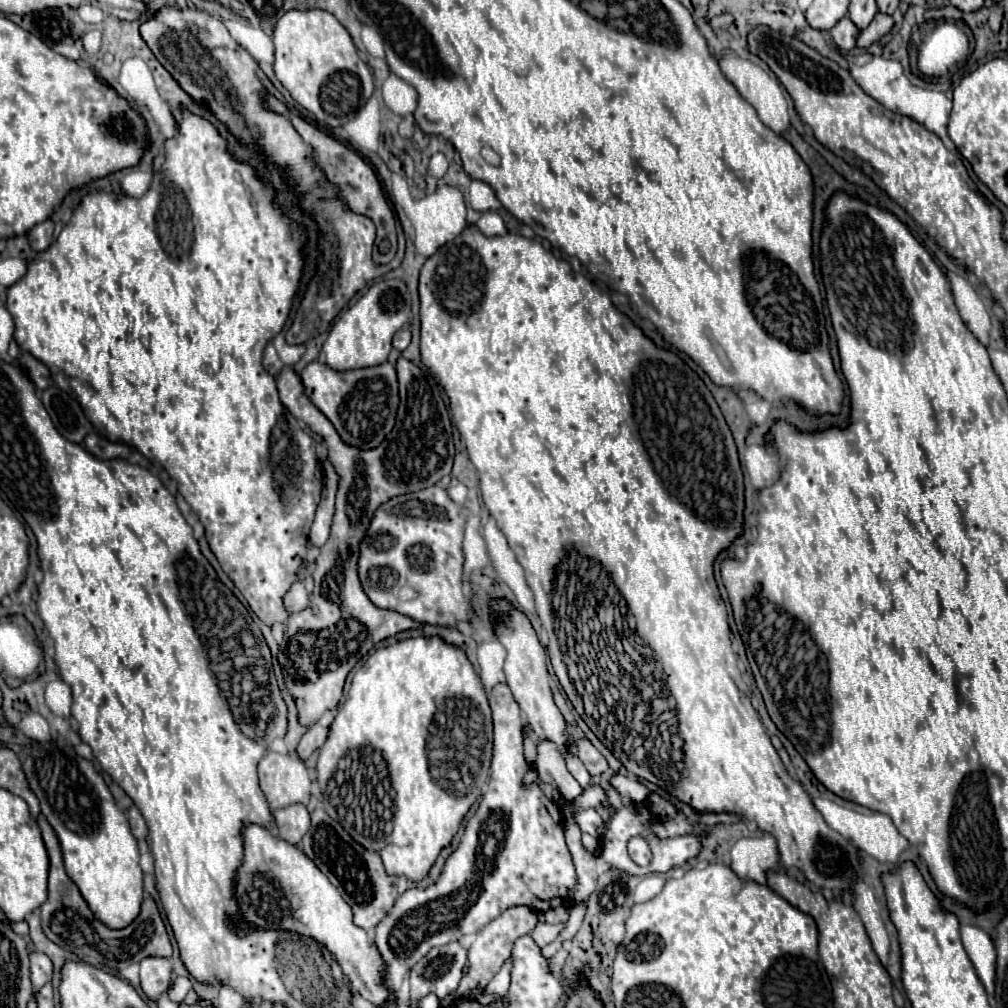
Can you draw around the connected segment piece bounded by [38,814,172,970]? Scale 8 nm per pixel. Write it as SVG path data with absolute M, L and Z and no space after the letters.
M38 818L38 826L42 830L42 840L46 844L48 850L48 858L50 858L50 870L48 870L48 900L40 906L42 908L42 928L44 934L56 942L58 946L62 946L64 950L70 950L72 954L76 954L78 958L92 962L96 966L110 966L110 968L126 968L130 962L140 962L142 958L154 954L154 956L172 956L172 944L166 932L166 926L162 922L160 910L156 906L156 902L150 896L144 896L140 912L132 924L128 924L126 928L114 930L108 928L106 924L102 924L90 910L90 906L86 904L86 900L82 898L78 886L68 878L64 866L62 866L62 852L58 850L58 838L54 838L54 830L50 830L50 824L46 822L46 818Z

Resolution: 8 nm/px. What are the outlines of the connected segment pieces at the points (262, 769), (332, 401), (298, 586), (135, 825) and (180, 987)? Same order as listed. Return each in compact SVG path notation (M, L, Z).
M270 750L258 762L258 776L270 810L280 810L290 804L308 804L310 776L302 760Z
M314 360L300 372L300 380L304 394L322 414L326 414L344 442L358 448L374 448L394 428L398 408L398 380L392 364L384 362L370 368L338 372Z
M304 560L302 566L296 572L296 582L290 586L290 590L284 594L282 604L286 612L298 612L308 606L308 592L306 592L306 574L308 574L308 562Z
M132 806L132 808L128 810L128 822L130 822L132 834L136 836L136 840L146 840L146 836L148 836L148 828L146 828L144 816L140 814L140 810L138 810L136 806Z
M178 976L174 982L172 982L172 986L170 986L170 990L168 990L168 996L170 996L170 1000L172 1002L182 1002L184 1000L184 996L188 994L188 990L192 988L192 982L188 982L188 976Z

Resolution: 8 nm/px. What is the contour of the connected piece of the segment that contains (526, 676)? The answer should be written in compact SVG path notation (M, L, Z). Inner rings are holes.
M492 598L488 602L488 606L490 606L492 618L496 620L494 634L508 650L506 662L504 662L504 674L506 674L506 684L512 690L514 700L520 704L520 710L524 712L526 720L530 722L530 728L534 730L534 734L538 738L554 738L554 742L558 742L558 746L562 746L562 752L568 754L566 722L564 722L562 712L556 708L552 692L550 692L550 676L546 670L546 652L540 646L528 616L524 612L516 610L508 600L500 600L500 598ZM498 616L506 616L506 618L498 622Z

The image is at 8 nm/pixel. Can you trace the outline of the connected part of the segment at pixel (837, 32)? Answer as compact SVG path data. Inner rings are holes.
M846 16L846 18L842 18L842 20L830 30L830 34L834 36L838 48L848 52L848 50L852 50L852 48L856 46L856 38L858 38L860 30L858 30L856 24Z

